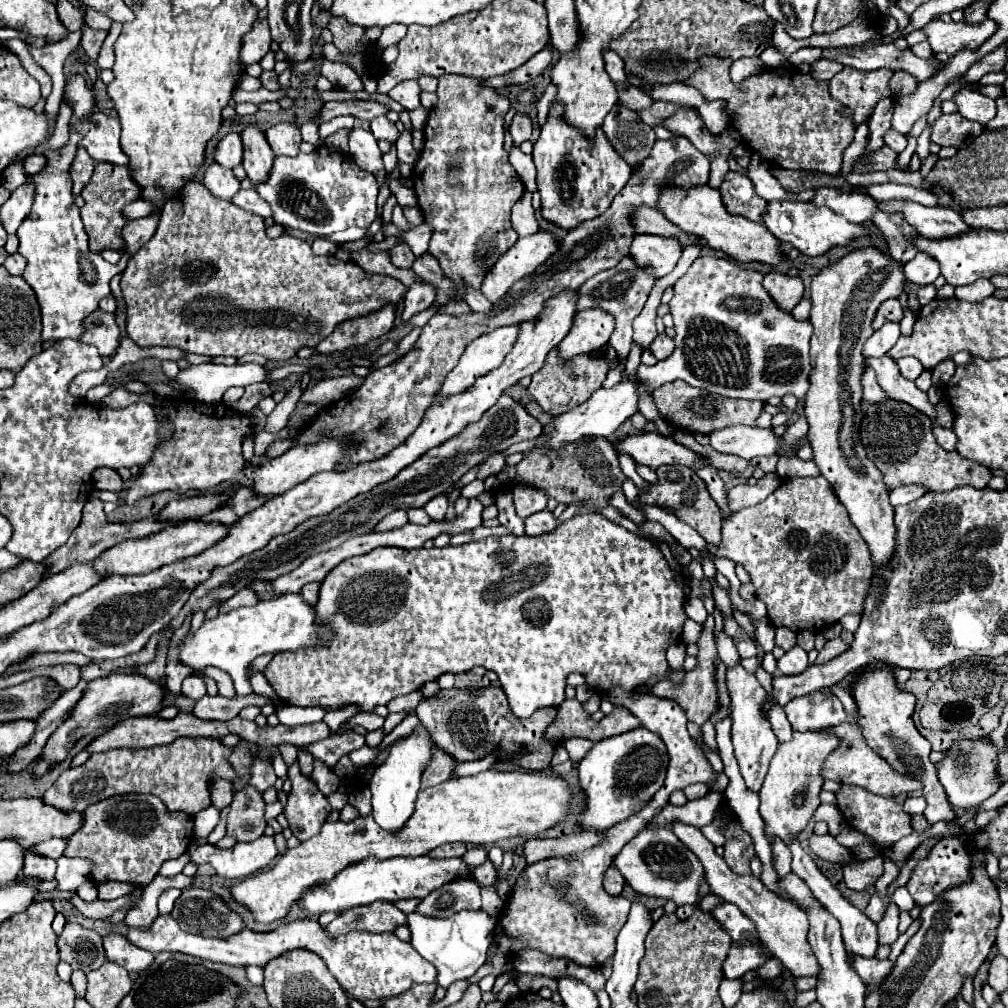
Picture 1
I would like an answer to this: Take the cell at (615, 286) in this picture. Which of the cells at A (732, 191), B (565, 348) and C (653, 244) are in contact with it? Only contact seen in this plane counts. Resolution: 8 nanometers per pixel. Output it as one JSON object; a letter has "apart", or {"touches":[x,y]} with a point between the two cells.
{"A":"apart","B":{"touches":[607,312]},"C":{"touches":[643,266]}}

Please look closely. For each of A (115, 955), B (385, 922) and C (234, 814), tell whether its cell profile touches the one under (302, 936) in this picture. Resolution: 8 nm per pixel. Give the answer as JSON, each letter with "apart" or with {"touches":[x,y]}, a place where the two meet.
{"A":{"touches":[138,946]},"B":{"touches":[355,930]},"C":"apart"}

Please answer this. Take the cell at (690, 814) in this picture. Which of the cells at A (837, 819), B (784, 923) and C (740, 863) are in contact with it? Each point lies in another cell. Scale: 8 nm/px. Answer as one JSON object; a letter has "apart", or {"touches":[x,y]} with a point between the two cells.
{"A":"apart","B":{"touches":[686,823]},"C":{"touches":[716,808]}}

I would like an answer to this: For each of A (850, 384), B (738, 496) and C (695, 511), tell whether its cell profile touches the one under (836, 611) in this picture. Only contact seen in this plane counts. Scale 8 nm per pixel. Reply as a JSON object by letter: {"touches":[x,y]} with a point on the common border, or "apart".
{"A":{"touches":[850,520]},"B":{"touches":[758,502]},"C":{"touches":[720,535]}}

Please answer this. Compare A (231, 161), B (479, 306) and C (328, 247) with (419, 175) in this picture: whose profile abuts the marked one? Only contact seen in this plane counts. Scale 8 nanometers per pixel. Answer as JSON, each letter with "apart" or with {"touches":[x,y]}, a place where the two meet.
{"A":"apart","B":{"touches":[470,290]},"C":"apart"}

